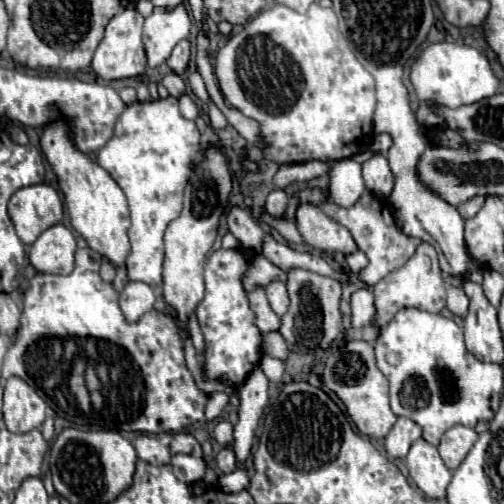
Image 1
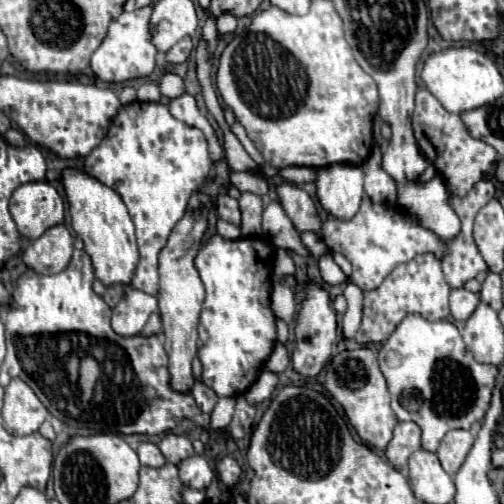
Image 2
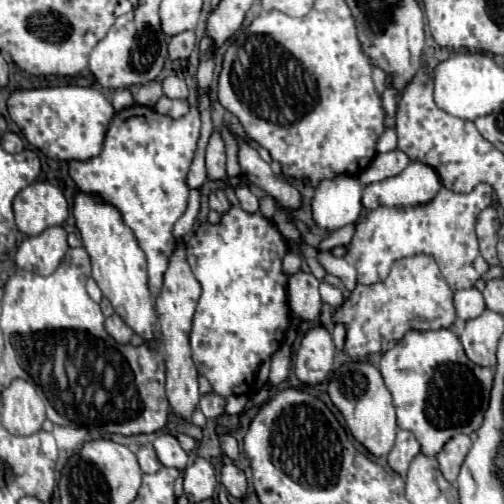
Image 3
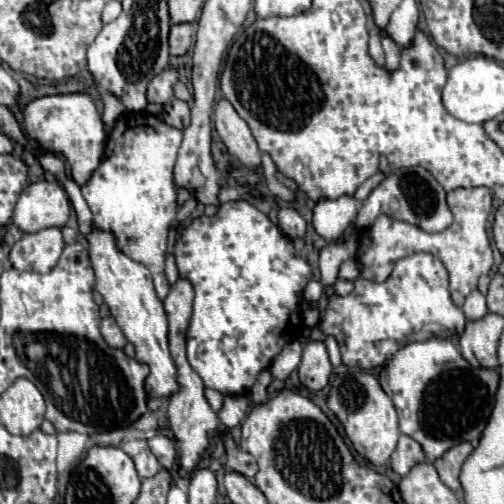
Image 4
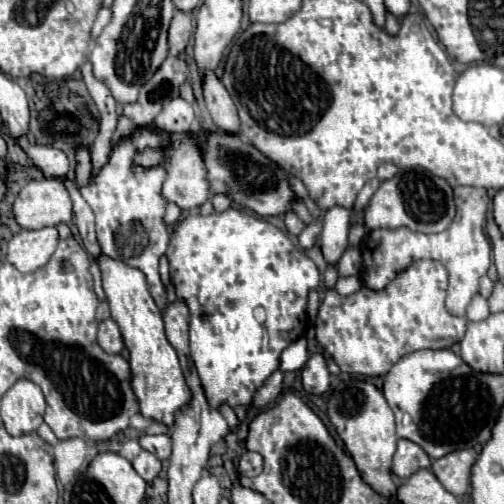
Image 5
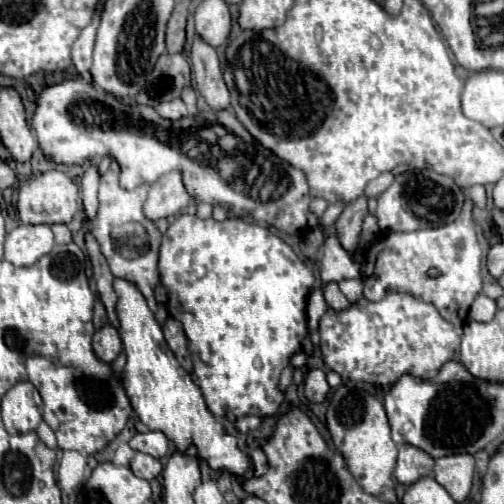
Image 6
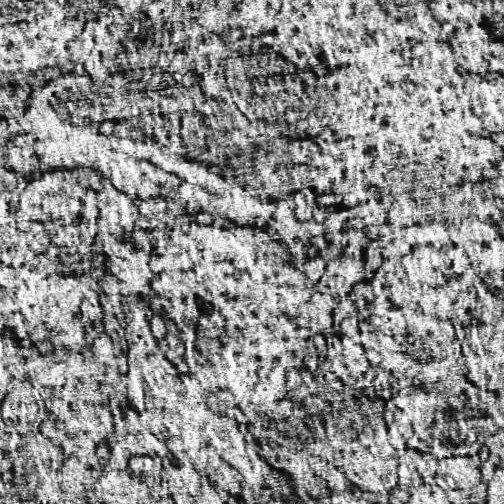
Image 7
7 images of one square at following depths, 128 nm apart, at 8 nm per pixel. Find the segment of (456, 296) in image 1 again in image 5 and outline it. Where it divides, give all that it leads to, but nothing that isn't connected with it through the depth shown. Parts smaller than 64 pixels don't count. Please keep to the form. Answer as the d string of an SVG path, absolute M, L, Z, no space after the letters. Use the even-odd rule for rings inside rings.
M476 294L466 310L466 318L468 322L478 322L478 320L486 320L490 316L490 308L488 308L488 300L482 298L480 294Z

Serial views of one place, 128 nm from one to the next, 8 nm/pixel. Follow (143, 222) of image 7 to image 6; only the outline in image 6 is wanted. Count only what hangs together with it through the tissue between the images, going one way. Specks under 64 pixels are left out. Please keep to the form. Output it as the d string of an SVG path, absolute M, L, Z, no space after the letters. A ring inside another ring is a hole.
M170 172L152 184L144 204L144 214L152 222L160 218L172 218L180 208L188 206L190 202L192 198L182 184L180 172Z

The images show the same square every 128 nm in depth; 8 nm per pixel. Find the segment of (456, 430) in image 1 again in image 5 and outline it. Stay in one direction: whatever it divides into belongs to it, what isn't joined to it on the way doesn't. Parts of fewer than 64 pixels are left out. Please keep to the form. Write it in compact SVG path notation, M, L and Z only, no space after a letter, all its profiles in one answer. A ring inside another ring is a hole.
M456 450L432 462L432 472L440 484L454 496L464 496L470 486L470 470L476 462L474 450Z

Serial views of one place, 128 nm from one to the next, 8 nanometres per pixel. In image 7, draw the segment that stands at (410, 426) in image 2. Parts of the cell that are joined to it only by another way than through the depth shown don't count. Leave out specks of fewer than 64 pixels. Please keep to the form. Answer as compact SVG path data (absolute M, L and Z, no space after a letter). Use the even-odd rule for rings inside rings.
M406 448L400 452L398 484L406 490L416 488L420 482L432 482L436 474L436 458L428 452Z

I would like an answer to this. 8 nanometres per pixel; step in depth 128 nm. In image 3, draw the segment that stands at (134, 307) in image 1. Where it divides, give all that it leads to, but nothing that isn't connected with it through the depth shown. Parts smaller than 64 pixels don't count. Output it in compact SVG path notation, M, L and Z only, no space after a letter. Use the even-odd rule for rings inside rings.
M112 314L110 318L106 318L104 328L118 344L128 344L128 340L132 336L132 330L122 322L122 318L118 314Z

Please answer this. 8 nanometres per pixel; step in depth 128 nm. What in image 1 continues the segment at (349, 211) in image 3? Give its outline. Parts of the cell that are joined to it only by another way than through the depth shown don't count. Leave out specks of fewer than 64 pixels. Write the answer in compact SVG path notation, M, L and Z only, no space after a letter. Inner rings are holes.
M352 158L338 160L332 164L328 176L330 176L330 182L328 182L330 200L342 208L354 206L356 200L364 192L364 180L362 180L360 164Z

